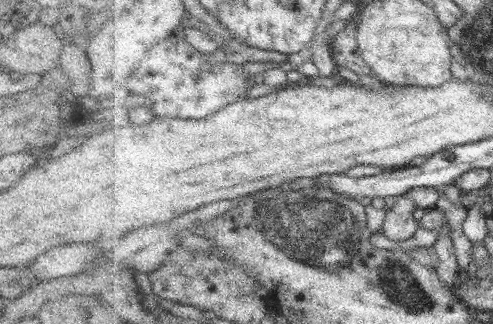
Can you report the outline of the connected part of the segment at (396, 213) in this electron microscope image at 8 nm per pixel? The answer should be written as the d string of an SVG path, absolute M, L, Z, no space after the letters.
M410 193L396 198L394 206L387 211L384 230L385 235L398 243L411 240L420 228L420 221L415 219L415 210L419 204Z

